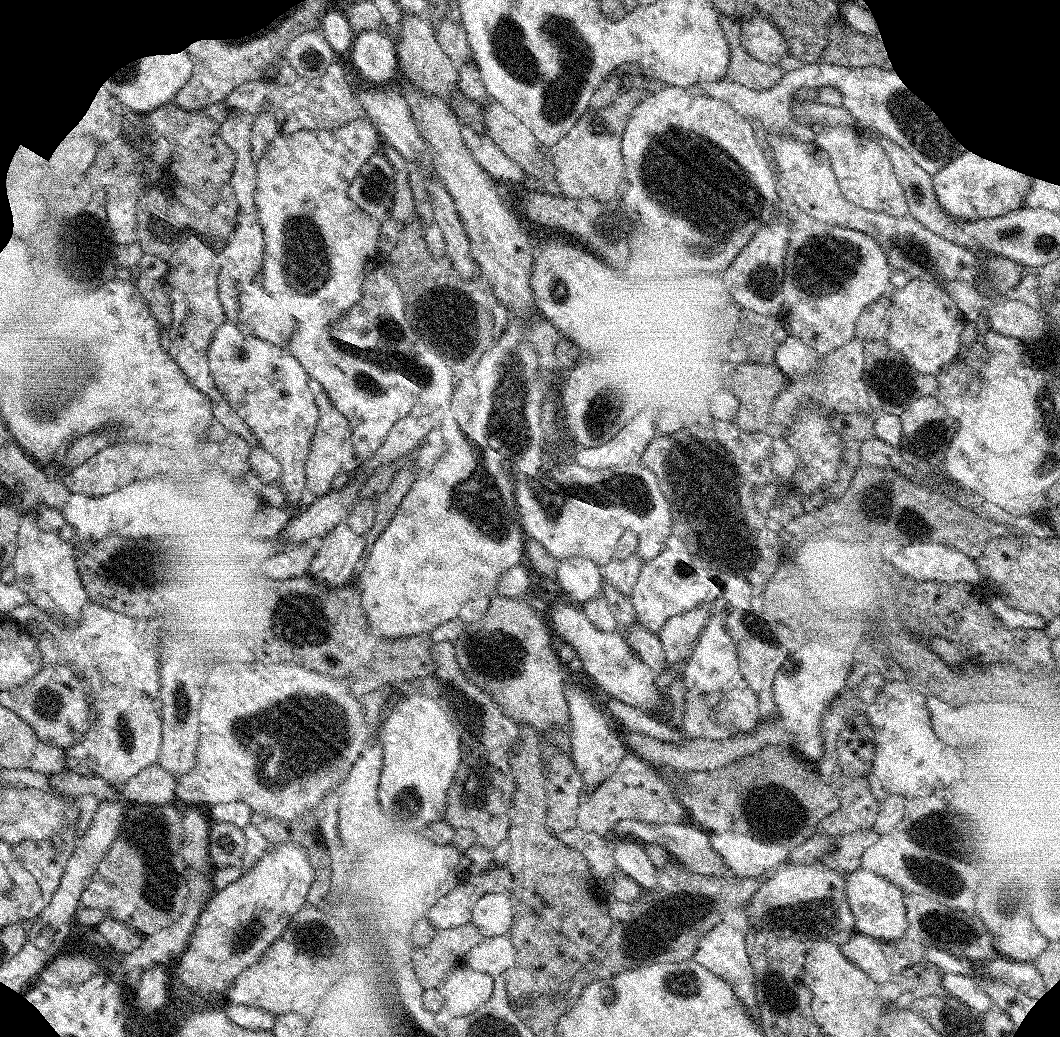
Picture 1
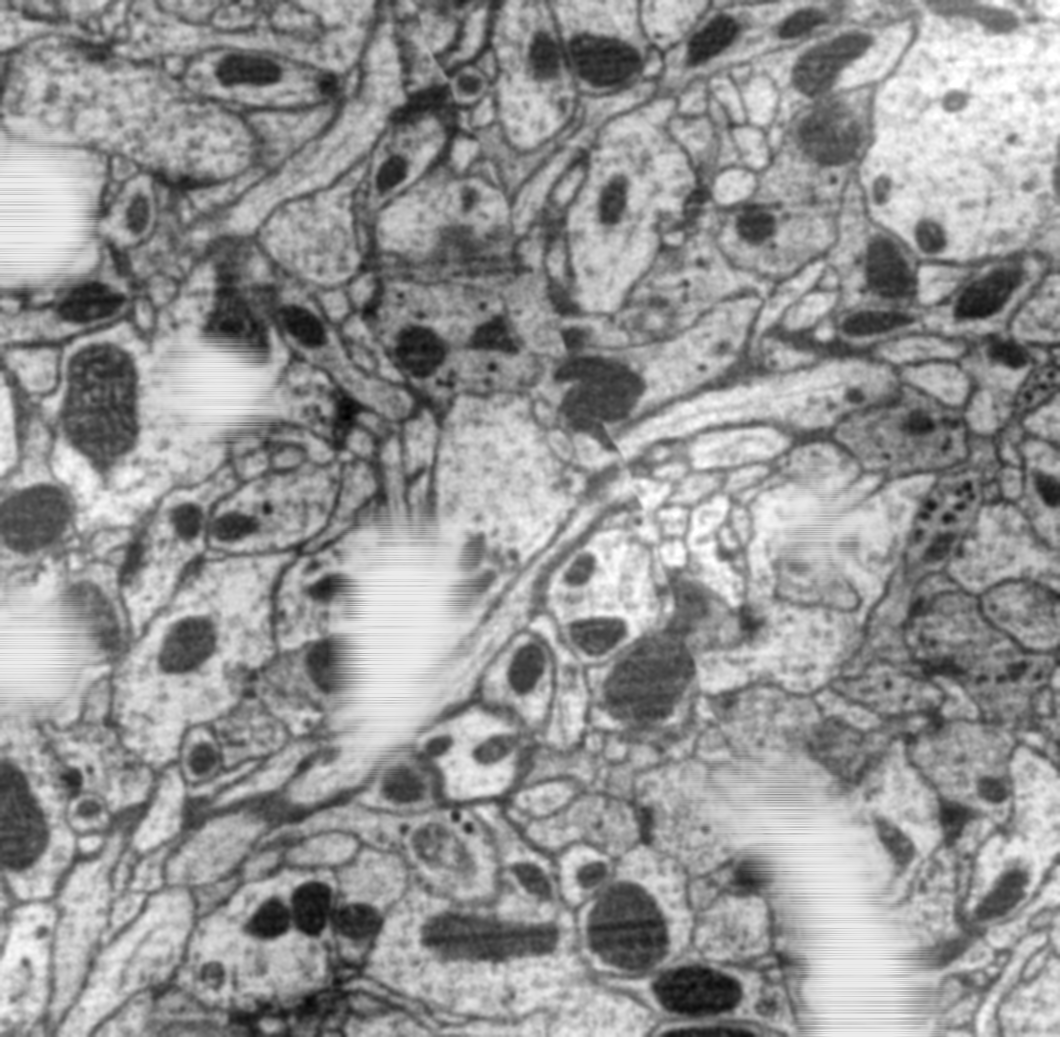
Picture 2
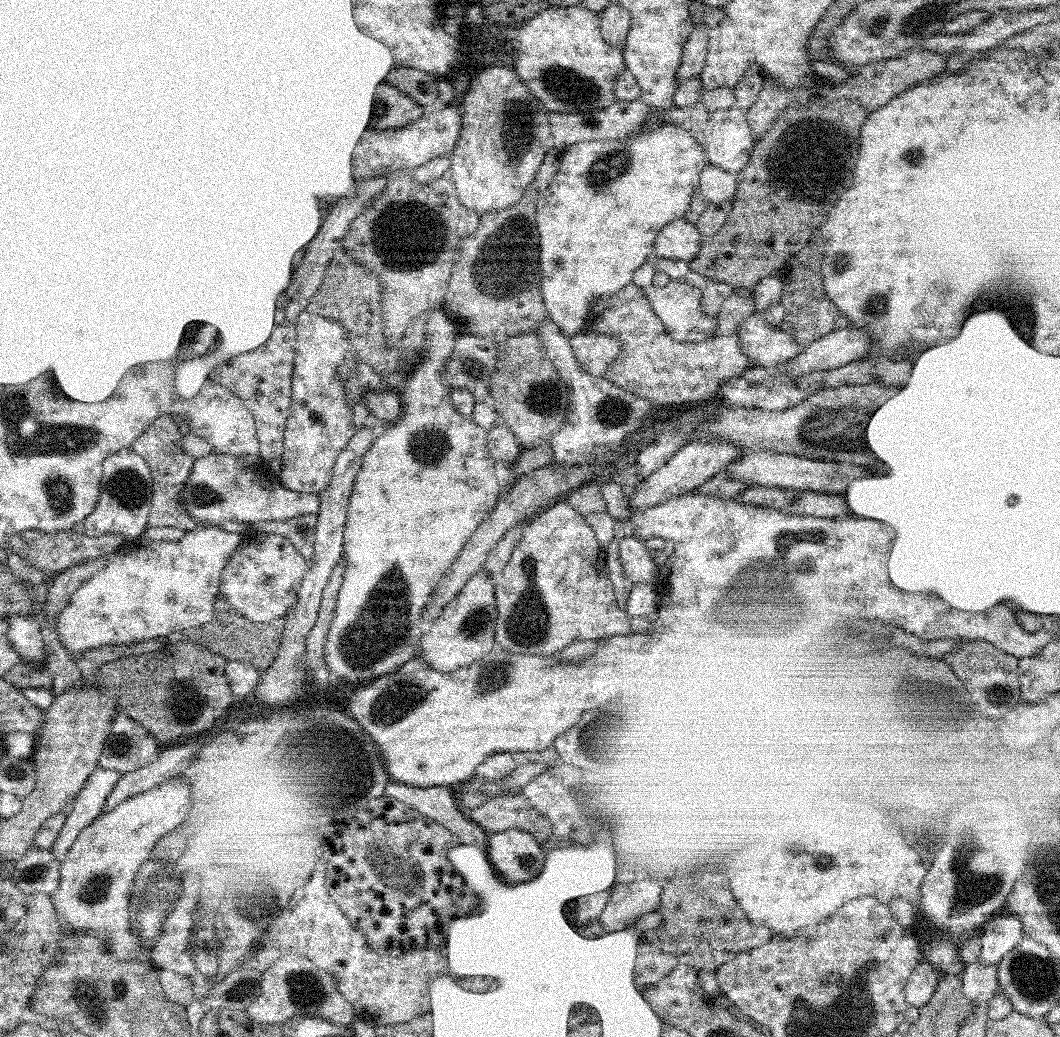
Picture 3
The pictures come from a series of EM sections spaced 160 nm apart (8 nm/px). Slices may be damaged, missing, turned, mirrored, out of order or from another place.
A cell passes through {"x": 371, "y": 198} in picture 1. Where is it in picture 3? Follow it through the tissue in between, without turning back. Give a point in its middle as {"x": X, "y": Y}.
{"x": 130, "y": 746}

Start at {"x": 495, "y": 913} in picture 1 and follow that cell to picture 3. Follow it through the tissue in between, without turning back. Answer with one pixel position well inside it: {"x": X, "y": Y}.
{"x": 680, "y": 240}

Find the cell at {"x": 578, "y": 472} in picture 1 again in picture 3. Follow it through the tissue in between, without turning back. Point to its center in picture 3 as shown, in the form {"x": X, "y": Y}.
{"x": 555, "y": 591}

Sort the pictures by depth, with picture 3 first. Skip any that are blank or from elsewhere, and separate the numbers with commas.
3, 2, 1

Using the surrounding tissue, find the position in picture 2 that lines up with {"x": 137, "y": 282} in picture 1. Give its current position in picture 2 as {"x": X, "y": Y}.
{"x": 100, "y": 532}

